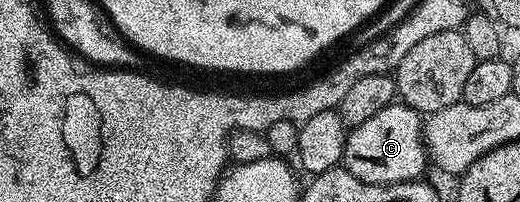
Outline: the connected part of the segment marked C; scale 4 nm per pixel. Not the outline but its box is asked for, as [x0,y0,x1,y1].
[343,104,427,184]

